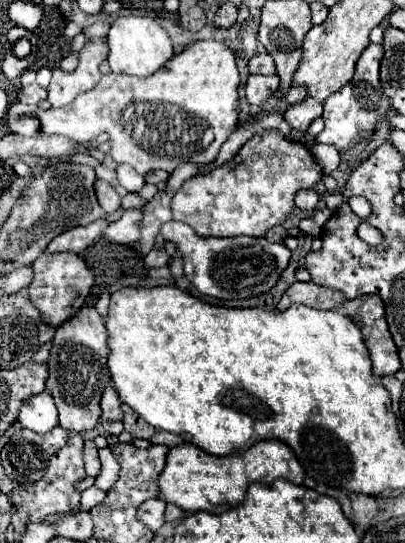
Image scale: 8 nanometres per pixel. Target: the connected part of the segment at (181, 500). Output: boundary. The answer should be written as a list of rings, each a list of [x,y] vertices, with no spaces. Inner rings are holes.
[[[267,439],[255,443],[251,449],[237,455],[207,455],[195,445],[173,447],[167,455],[167,465],[159,475],[159,497],[167,503],[175,503],[185,511],[209,511],[221,513],[225,509],[239,507],[245,501],[251,483],[271,485],[277,479],[301,485],[305,477],[303,467],[295,459],[293,451],[279,439]]]

